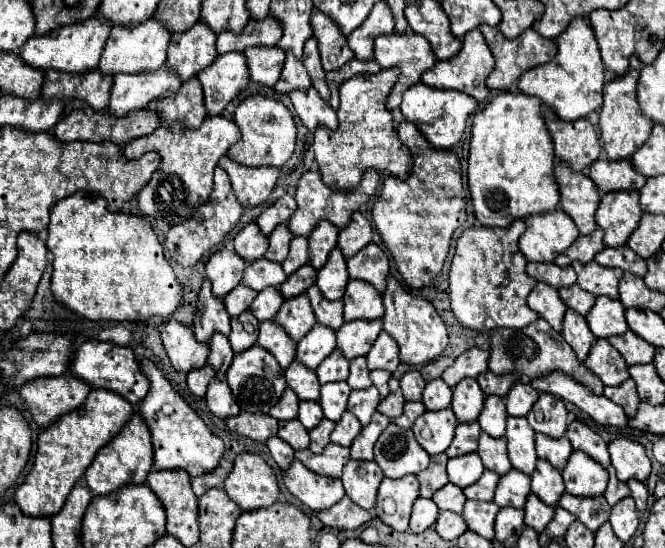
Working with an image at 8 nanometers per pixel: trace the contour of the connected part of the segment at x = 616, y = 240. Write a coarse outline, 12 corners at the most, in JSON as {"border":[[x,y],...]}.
{"border":[[638,191],[606,193],[596,209],[606,247],[622,247],[642,211]]}

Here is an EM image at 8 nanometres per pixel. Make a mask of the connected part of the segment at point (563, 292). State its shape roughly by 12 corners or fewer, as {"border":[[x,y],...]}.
{"border":[[578,285],[560,289],[564,305],[588,315],[594,301]]}

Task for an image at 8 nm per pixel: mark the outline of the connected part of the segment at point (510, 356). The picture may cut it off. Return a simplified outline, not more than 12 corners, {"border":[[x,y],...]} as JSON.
{"border":[[544,319],[492,331],[488,369],[604,385]]}

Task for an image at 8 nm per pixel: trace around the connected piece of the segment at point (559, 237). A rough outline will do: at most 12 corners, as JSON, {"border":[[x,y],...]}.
{"border":[[556,209],[530,215],[518,245],[528,261],[552,263],[578,239]]}

